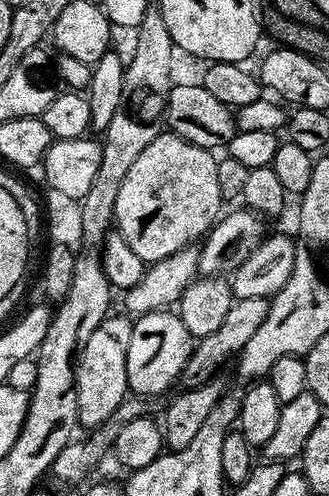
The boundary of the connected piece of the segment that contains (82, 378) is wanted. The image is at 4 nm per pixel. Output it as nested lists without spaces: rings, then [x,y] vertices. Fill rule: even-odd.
[[[109,316],[94,328],[90,340],[80,350],[76,360],[76,391],[78,392],[78,423],[84,428],[101,426],[124,398],[129,397],[126,380],[126,352],[130,348],[133,319]]]

